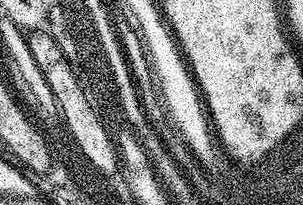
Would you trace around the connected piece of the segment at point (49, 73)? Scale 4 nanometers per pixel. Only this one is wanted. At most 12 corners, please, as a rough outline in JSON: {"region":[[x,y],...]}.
{"region":[[27,32],[31,56],[57,102],[75,150],[88,151],[112,176],[118,152],[60,47]]}

